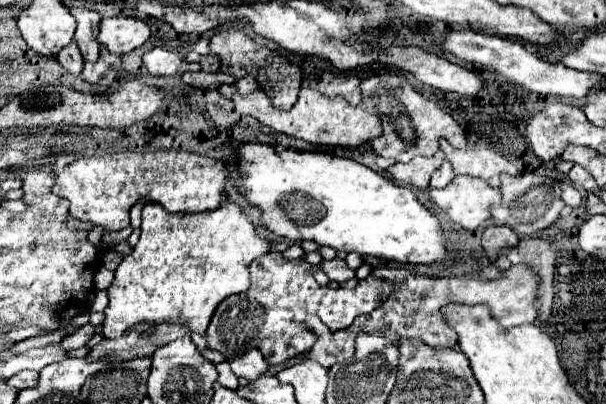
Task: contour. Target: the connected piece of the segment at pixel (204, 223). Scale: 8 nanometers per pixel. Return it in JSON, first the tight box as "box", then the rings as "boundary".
{"box":[103,199,271,337],"boundary":[[[225,199],[221,207],[215,211],[203,213],[169,213],[159,203],[145,203],[143,221],[141,221],[141,237],[135,249],[123,257],[119,267],[115,269],[115,281],[107,289],[109,305],[105,309],[103,335],[119,337],[125,329],[139,321],[157,323],[185,323],[191,331],[205,335],[205,329],[211,321],[215,307],[233,293],[243,293],[249,289],[249,263],[269,251],[271,243],[257,235],[255,225],[247,219],[243,207]]]}

